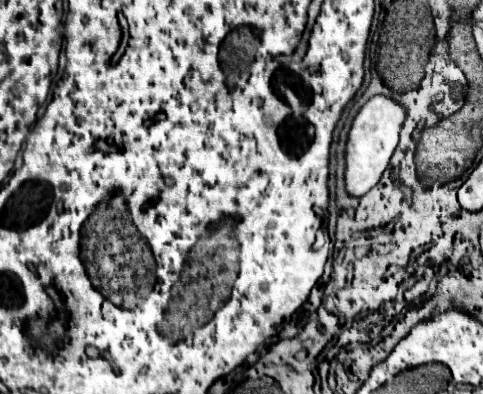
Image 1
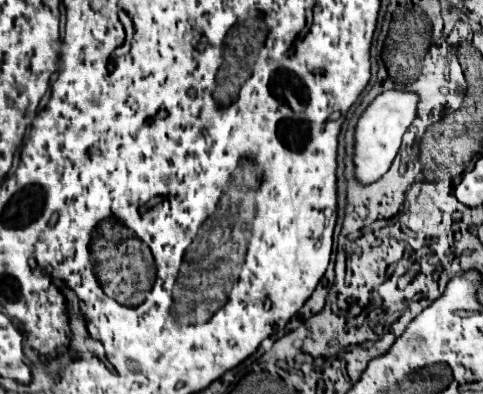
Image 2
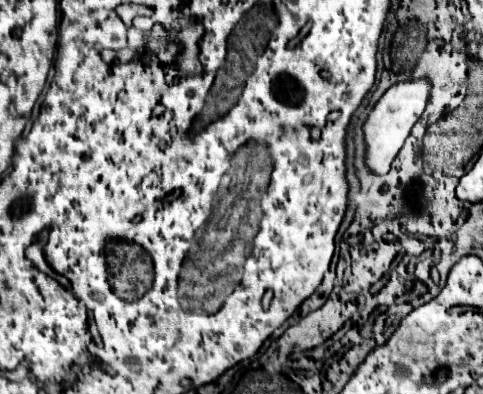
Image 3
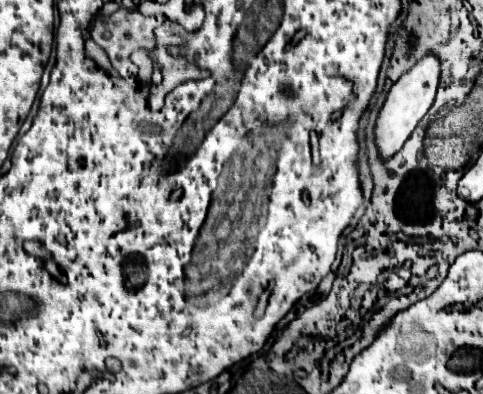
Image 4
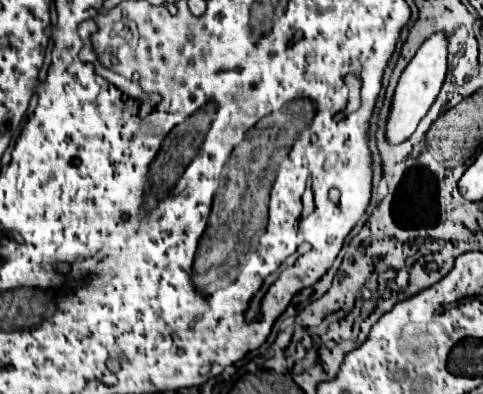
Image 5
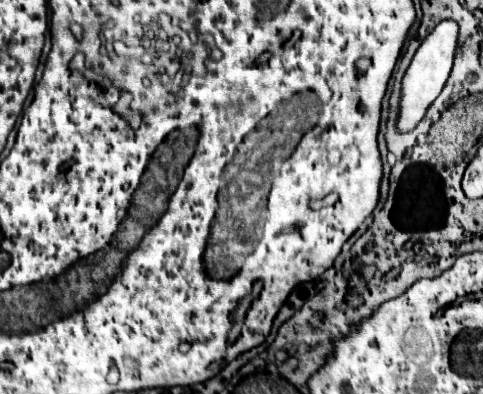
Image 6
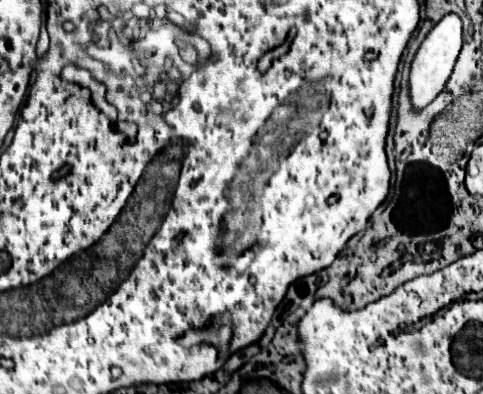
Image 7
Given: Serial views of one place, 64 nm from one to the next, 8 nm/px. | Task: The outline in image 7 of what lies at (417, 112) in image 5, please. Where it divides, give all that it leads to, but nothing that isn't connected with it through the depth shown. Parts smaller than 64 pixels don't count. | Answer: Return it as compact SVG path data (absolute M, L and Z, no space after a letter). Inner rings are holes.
M450 12L446 14L424 38L422 46L418 48L414 62L412 62L412 70L410 70L410 98L412 104L416 104L416 108L424 108L426 104L430 104L444 88L444 84L448 82L452 68L458 60L458 54L462 50L462 20L458 14Z

